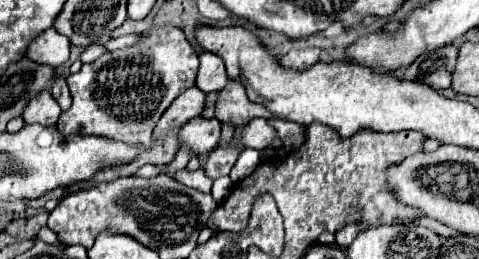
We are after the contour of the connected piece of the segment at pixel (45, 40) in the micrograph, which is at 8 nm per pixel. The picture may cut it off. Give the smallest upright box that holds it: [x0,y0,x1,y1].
[26,29,70,67]

